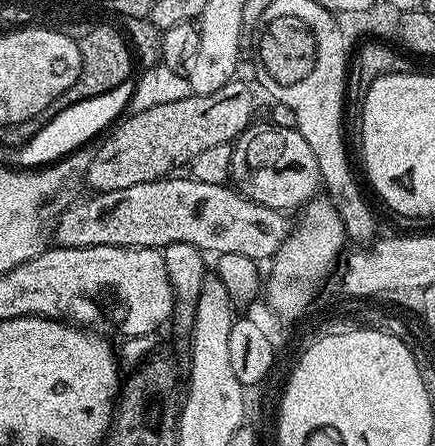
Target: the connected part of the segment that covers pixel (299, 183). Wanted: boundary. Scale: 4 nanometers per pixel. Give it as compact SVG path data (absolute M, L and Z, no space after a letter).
M253 122L234 141L232 152L230 180L236 191L248 200L281 210L300 210L321 191L318 158L314 158L314 150L306 146L306 138L302 138L295 128L279 128L271 122Z

